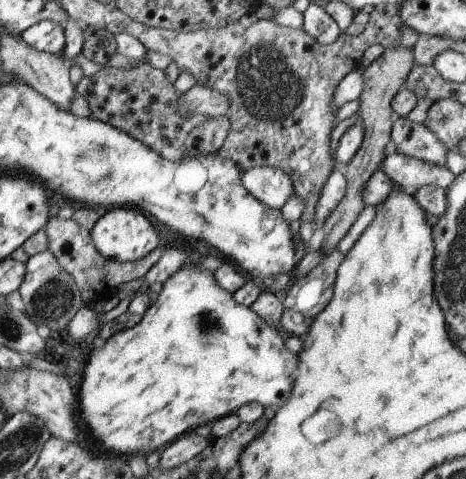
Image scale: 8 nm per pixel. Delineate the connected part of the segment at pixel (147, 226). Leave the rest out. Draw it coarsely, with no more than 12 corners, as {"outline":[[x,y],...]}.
{"outline":[[131,207],[107,208],[91,227],[95,250],[133,262],[159,238]]}

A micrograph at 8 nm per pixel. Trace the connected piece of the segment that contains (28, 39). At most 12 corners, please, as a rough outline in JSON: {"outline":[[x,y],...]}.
{"outline":[[47,19],[19,35],[27,46],[58,56],[65,42],[59,23]]}

